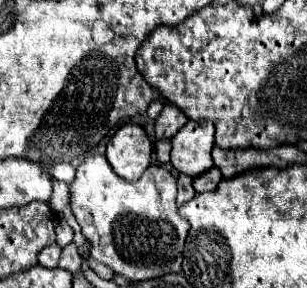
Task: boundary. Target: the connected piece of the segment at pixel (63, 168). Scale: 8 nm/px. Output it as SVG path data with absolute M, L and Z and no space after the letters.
M53 163L50 166L51 175L59 181L70 184L75 174L75 167L68 163Z

